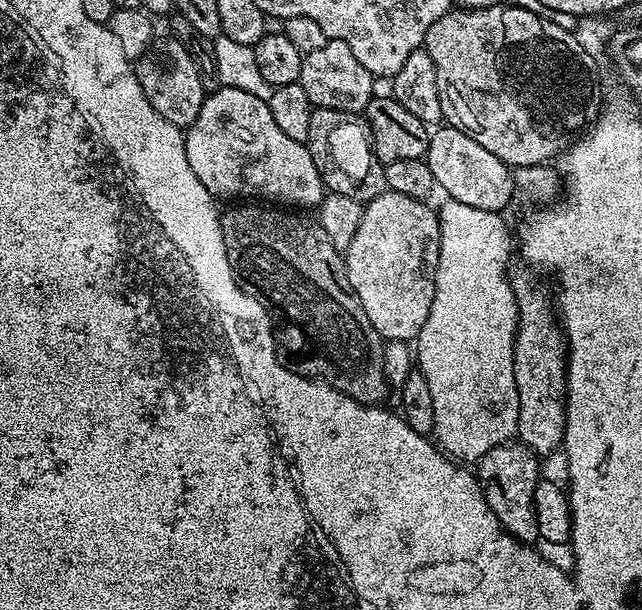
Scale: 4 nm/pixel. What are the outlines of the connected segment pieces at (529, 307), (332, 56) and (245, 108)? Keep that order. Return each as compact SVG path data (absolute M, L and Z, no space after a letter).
M520 266L510 276L514 298L518 306L518 326L514 338L514 386L518 390L518 422L516 436L535 452L545 458L559 449L564 442L566 402L568 401L568 341L558 323L554 300L544 289L535 271Z
M328 40L323 47L303 55L302 70L299 83L302 90L306 90L306 98L310 98L312 105L330 110L363 113L372 101L374 77L358 58L354 58L354 50L346 46L341 40Z
M221 86L216 92L209 92L205 95L202 102L202 110L198 110L198 118L194 118L194 122L184 132L184 145L186 146L186 162L190 162L190 170L194 170L194 174L198 174L198 182L202 182L202 186L206 186L206 190L213 198L221 198L220 196L265 196L265 201L280 202L276 200L285 200L288 204L312 204L319 205L320 201L326 195L326 189L322 178L318 174L318 166L314 166L314 158L310 158L307 143L290 138L278 126L278 122L274 122L274 114L270 114L270 106L268 102L262 98L256 98L254 94L247 93L246 90L238 90Z

